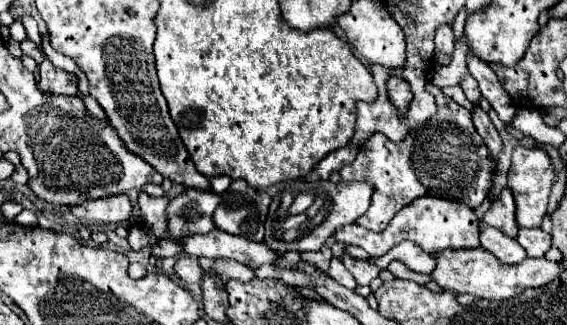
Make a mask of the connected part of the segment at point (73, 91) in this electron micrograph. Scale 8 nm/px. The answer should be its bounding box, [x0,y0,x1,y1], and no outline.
[39,52,77,95]

